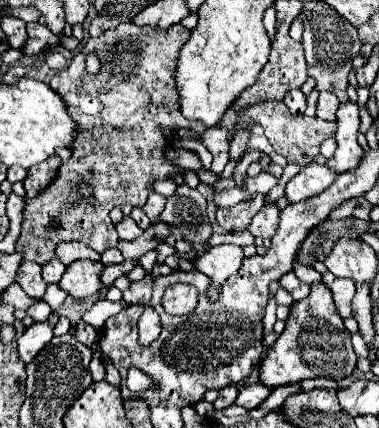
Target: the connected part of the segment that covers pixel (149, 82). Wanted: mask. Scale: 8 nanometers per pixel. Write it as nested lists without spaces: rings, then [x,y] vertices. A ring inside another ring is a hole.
[[[132,22],[118,24],[116,28],[110,28],[98,38],[88,38],[86,46],[72,58],[68,70],[60,70],[56,76],[52,76],[50,86],[64,96],[64,102],[68,104],[68,114],[78,124],[76,140],[74,140],[74,156],[60,166],[58,178],[54,184],[50,184],[42,194],[28,200],[24,208],[24,222],[22,222],[22,234],[18,238],[16,250],[24,254],[24,260],[34,260],[38,264],[48,262],[54,258],[54,248],[58,242],[64,240],[78,240],[100,254],[118,242],[118,234],[113,223],[108,223],[108,212],[114,206],[132,204],[142,208],[146,204],[146,198],[154,190],[152,184],[156,180],[164,180],[176,174],[184,174],[184,168],[172,164],[166,158],[166,148],[172,146],[176,140],[174,132],[178,130],[192,130],[192,132],[206,132],[204,124],[196,124],[196,120],[186,120],[180,112],[178,92],[176,92],[176,64],[178,64],[178,52],[188,42],[190,30],[182,24],[176,24],[172,28],[166,28],[160,32],[160,28],[138,28]],[[98,54],[102,68],[98,74],[90,74],[86,70],[86,56]],[[94,196],[96,204],[92,210],[86,210],[86,198]]]

